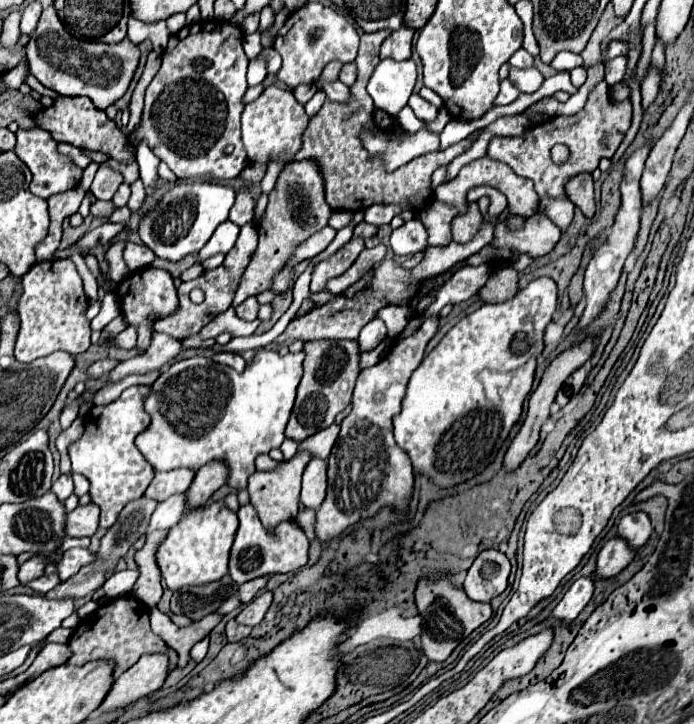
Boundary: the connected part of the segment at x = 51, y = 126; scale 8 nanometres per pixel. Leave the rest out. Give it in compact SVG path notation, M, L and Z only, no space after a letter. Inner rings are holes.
M59 95L52 107L48 107L48 109L44 109L44 113L36 115L36 123L38 123L38 127L50 131L56 141L64 141L64 143L76 145L80 149L106 153L108 157L112 157L120 163L134 163L136 161L136 147L132 147L132 143L128 143L124 129L118 127L116 121L108 119L108 115L104 111L96 109L87 97Z

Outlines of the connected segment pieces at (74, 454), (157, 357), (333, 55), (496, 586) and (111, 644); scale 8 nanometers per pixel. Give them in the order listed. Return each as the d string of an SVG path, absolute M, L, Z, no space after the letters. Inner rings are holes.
M128 387L122 395L102 407L92 407L86 415L86 431L82 439L68 447L72 459L72 473L82 473L90 479L92 503L100 505L100 527L112 527L124 505L144 495L146 487L154 479L154 469L138 453L134 439L150 423L150 415L144 411L144 397L148 387Z
M152 326L152 345L148 347L148 351L144 355L138 355L134 359L128 359L124 363L120 363L116 369L112 369L108 373L106 385L118 383L128 375L146 375L150 371L158 371L166 365L170 365L172 359L176 359L178 355L184 353L184 347L180 341L172 339L170 335L162 335L154 331Z
M310 1L304 7L292 11L284 29L274 39L274 49L282 55L282 67L276 73L276 77L278 81L286 83L288 89L316 83L322 69L330 61L336 59L340 63L352 63L358 53L358 43L360 43L360 35L356 27L342 13L318 1Z
M498 549L482 551L464 579L466 595L474 601L492 601L508 585L510 561Z
M132 595L110 599L102 603L92 615L82 619L68 641L68 649L72 655L66 661L66 665L86 665L88 661L106 659L114 663L114 675L124 673L142 655L150 655L150 653L164 653L170 663L168 671L172 671L178 665L178 653L152 633L150 621L148 621L148 607L144 607L144 603L140 603Z

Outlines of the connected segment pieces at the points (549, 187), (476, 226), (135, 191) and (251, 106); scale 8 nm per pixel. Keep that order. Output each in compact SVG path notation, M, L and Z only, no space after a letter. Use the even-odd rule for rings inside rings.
M600 81L588 95L588 103L582 111L578 111L576 115L572 117L554 117L554 119L548 119L540 125L534 125L526 131L526 135L522 137L492 137L490 139L490 145L488 145L488 157L490 159L496 159L496 161L502 161L506 165L510 165L520 177L530 177L534 179L534 187L536 187L536 193L540 199L546 199L546 197L560 197L560 199L566 199L566 183L576 177L578 173L592 173L596 167L598 167L598 161L602 157L612 157L612 155L604 155L604 153L610 153L614 151L614 145L622 143L626 131L630 129L632 125L632 103L630 101L624 101L620 105L612 103L610 99L610 87L606 81ZM556 143L564 143L570 147L570 159L562 165L556 165L550 157L550 149L556 145Z
M478 202L470 204L470 211L466 215L456 215L452 219L452 239L456 243L468 243L478 233L483 223L483 215Z
M138 179L136 183L132 183L132 195L130 195L130 201L128 201L128 207L130 207L130 211L138 211L138 209L142 207L144 199L146 199L146 191L144 191L144 185L142 185L142 181Z
M266 87L262 95L248 103L242 111L242 145L248 153L250 163L272 163L280 157L286 159L284 165L294 161L294 155L302 147L302 135L308 127L310 117L304 111L304 105L296 101L292 91L280 89L280 87Z

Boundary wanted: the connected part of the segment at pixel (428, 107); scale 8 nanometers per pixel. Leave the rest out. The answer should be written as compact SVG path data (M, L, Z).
M414 93L414 95L410 97L408 105L410 105L410 107L414 109L414 113L416 113L420 119L424 119L424 121L434 121L434 119L438 117L438 109L436 109L432 103L428 103L426 99L422 99L418 93Z

